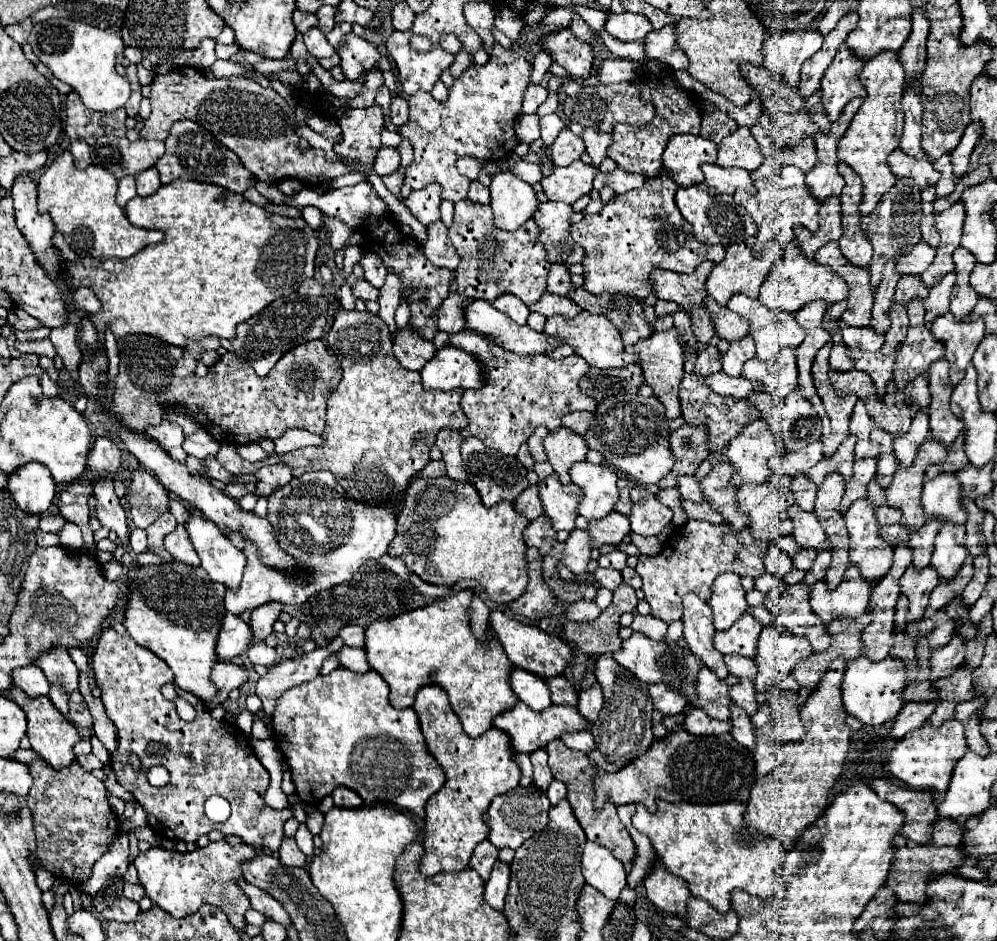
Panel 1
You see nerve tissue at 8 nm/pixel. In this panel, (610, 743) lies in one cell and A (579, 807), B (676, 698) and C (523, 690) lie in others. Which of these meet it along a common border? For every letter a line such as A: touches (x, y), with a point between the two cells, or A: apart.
A: touches (595, 765)
B: touches (650, 699)
C: apart

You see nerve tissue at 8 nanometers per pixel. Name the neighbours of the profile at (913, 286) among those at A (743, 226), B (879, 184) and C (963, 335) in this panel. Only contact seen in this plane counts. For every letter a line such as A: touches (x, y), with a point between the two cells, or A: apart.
A: apart
B: apart
C: apart

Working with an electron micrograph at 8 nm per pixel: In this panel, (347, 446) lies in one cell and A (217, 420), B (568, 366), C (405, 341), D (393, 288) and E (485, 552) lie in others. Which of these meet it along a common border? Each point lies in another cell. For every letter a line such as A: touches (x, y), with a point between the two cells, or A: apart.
A: touches (336, 385)
B: touches (453, 428)
C: touches (397, 358)
D: touches (385, 324)
E: touches (407, 486)

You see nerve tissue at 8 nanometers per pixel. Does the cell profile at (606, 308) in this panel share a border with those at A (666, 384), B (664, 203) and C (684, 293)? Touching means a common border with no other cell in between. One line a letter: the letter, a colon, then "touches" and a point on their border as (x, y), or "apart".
A: touches (639, 340)
B: touches (607, 293)
C: apart

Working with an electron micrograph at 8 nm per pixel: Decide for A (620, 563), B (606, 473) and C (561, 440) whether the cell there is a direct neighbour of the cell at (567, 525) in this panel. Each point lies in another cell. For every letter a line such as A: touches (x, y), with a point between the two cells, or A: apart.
A: apart
B: touches (581, 494)
C: touches (560, 479)

